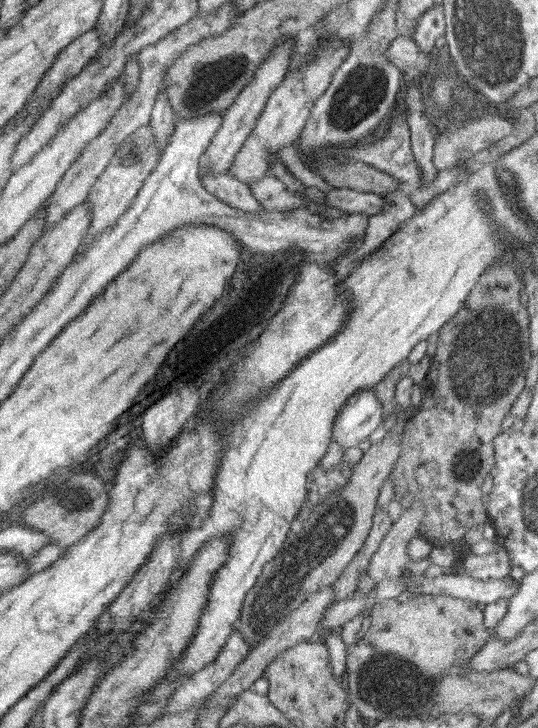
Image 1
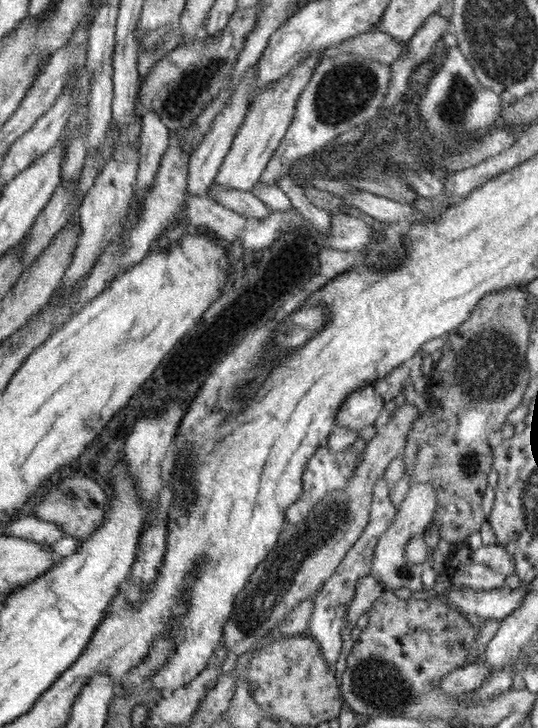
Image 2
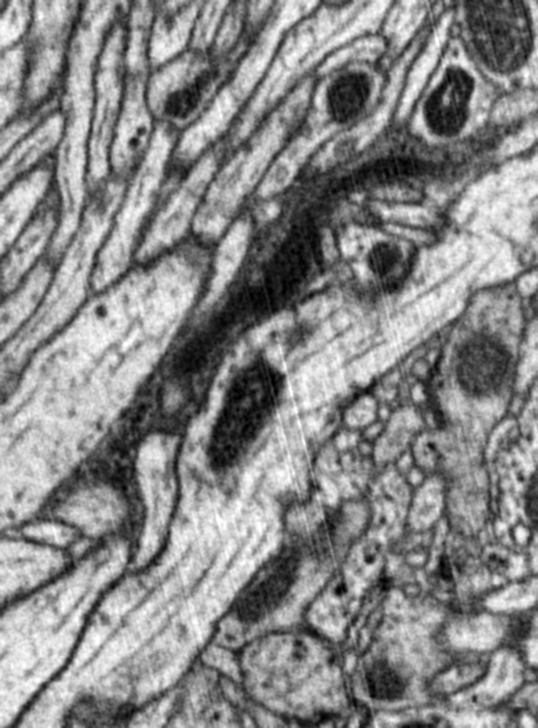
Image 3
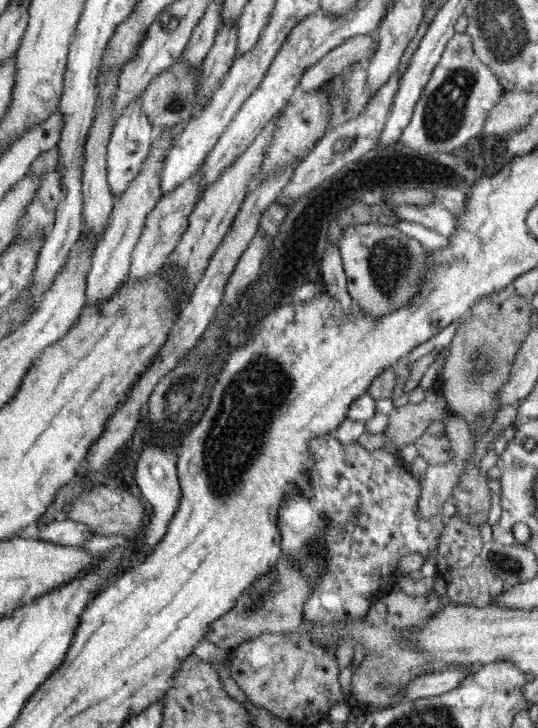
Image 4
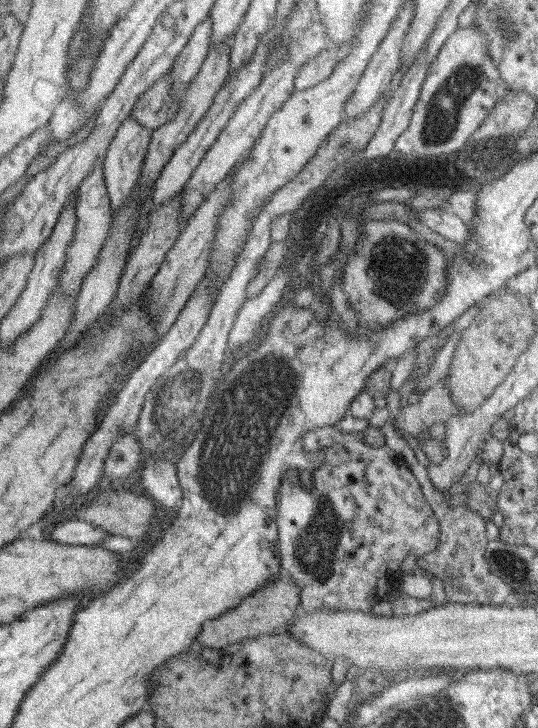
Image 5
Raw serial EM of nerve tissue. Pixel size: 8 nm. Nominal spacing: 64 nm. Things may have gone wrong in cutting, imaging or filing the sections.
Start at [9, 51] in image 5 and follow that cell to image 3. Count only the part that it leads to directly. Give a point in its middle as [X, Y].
[13, 26]

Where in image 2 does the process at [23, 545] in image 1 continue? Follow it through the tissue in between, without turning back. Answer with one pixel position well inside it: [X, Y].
[44, 532]

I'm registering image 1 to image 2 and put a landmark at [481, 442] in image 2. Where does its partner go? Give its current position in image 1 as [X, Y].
[478, 440]

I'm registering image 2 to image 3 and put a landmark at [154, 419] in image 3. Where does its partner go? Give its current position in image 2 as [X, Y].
[143, 421]

